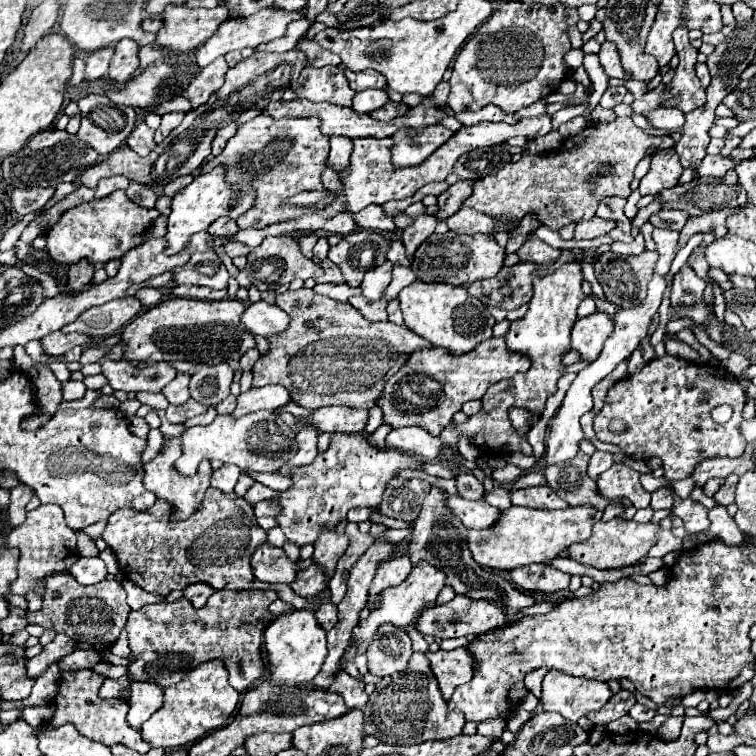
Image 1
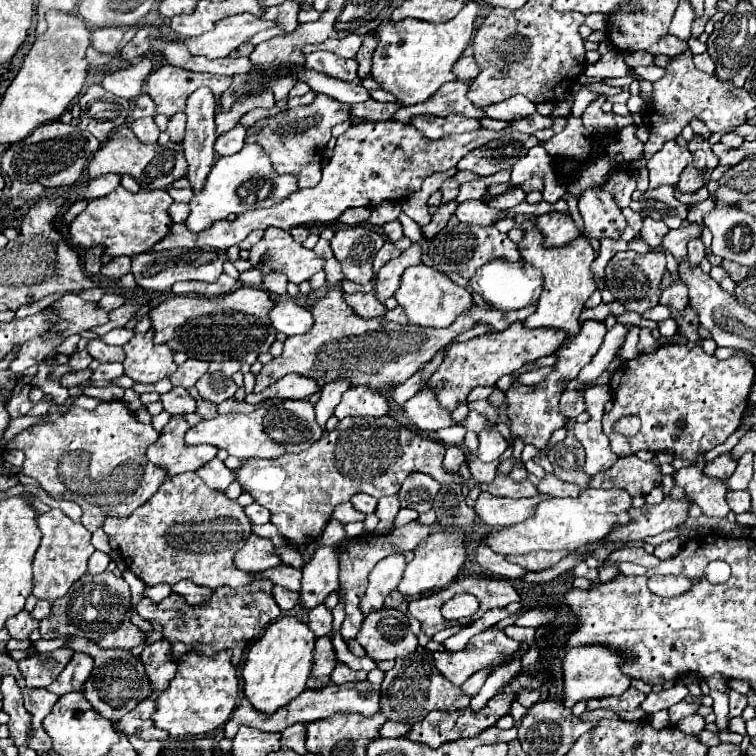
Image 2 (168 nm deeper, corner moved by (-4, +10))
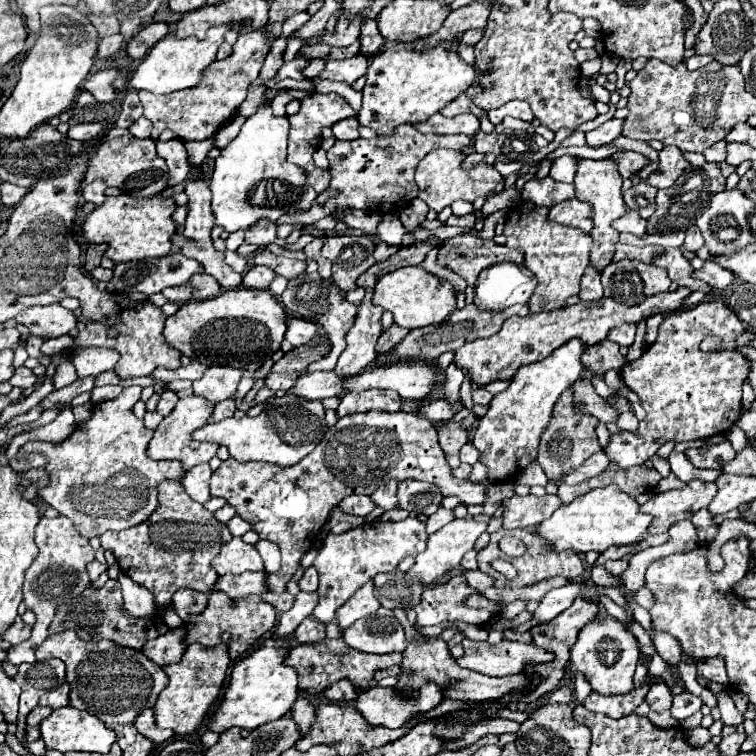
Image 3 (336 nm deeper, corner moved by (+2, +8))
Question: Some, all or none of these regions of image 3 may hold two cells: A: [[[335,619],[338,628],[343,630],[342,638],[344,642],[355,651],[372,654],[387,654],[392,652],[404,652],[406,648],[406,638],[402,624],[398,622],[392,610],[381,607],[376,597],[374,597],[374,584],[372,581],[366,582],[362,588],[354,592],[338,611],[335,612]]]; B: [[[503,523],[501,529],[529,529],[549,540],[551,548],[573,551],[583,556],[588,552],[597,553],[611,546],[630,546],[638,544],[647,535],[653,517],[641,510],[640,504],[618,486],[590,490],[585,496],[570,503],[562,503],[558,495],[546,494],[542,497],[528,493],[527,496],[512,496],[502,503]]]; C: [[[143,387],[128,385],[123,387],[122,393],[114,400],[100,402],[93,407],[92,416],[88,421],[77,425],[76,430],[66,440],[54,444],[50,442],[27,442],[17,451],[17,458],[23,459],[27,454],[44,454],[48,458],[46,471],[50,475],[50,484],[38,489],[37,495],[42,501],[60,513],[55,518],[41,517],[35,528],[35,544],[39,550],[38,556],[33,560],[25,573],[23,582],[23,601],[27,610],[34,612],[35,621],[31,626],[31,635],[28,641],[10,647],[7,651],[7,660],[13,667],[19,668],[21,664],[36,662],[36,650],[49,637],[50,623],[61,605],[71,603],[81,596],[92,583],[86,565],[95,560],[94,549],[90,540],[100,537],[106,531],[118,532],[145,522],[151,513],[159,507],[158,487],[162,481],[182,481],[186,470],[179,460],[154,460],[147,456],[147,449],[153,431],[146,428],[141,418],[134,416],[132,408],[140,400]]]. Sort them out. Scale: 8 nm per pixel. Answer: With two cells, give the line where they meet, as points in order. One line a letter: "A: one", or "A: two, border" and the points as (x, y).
A: two, border (381, 607), (378, 607), (369, 615), (356, 619), (344, 631)
B: two, border (563, 503), (548, 517), (533, 529)
C: two, border (60, 515), (65, 515), (75, 529), (89, 540)

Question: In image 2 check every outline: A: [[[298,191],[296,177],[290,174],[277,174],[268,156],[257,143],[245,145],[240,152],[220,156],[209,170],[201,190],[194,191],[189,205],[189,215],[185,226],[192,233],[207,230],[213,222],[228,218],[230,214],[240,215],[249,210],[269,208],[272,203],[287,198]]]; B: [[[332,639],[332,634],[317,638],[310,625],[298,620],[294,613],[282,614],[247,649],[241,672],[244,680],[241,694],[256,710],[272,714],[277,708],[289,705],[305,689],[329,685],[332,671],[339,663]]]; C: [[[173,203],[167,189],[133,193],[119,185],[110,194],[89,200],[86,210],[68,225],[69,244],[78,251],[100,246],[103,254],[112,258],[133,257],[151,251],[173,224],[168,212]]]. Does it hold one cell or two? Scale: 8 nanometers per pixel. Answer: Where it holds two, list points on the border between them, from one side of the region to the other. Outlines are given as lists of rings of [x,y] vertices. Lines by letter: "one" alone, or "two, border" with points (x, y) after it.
A: one
B: two, border (317, 638), (314, 644), (314, 667), (306, 681), (307, 688)
C: one

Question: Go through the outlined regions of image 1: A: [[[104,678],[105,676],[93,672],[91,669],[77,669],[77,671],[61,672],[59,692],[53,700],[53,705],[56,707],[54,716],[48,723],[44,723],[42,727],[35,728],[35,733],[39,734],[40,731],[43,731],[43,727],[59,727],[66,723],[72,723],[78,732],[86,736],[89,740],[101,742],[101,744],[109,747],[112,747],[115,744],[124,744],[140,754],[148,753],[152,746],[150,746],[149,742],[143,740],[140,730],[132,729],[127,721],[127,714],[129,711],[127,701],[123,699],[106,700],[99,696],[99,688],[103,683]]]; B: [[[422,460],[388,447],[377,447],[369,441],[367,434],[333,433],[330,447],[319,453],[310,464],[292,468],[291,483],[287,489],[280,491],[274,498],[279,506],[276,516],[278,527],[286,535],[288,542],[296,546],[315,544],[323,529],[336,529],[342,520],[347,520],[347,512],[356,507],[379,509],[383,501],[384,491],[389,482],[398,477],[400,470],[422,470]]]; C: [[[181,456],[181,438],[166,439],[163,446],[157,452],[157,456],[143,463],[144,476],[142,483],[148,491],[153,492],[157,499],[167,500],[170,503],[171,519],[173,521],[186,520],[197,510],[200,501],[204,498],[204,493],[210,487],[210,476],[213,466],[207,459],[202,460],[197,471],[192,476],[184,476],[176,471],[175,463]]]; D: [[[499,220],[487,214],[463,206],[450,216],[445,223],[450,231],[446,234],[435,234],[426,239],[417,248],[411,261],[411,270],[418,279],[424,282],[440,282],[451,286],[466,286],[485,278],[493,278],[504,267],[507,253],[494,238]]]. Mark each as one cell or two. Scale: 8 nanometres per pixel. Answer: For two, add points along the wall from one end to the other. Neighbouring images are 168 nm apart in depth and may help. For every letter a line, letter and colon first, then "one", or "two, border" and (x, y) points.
A: one
B: one
C: one
D: two, border (450, 231), (466, 234), (478, 232), (492, 235)

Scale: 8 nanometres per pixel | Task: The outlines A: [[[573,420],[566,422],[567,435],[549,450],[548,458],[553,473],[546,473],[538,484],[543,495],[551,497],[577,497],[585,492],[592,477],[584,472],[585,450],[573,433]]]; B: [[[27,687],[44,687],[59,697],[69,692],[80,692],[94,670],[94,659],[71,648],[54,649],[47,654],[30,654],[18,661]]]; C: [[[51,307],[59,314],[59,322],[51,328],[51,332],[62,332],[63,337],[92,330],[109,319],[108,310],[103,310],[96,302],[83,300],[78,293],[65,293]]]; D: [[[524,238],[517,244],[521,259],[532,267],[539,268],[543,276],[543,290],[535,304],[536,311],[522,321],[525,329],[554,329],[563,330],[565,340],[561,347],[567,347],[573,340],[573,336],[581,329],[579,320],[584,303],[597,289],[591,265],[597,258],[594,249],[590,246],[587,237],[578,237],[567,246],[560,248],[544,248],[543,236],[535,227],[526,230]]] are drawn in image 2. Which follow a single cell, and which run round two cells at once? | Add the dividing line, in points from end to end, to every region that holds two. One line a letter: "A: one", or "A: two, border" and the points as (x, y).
A: two, border (553, 473), (562, 480), (571, 482), (578, 492)
B: two, border (74, 651), (59, 674), (46, 687)
C: one
D: one

